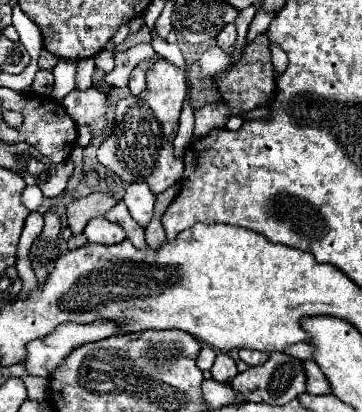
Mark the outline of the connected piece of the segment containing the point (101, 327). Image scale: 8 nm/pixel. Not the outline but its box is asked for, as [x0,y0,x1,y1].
[25,322,117,376]

